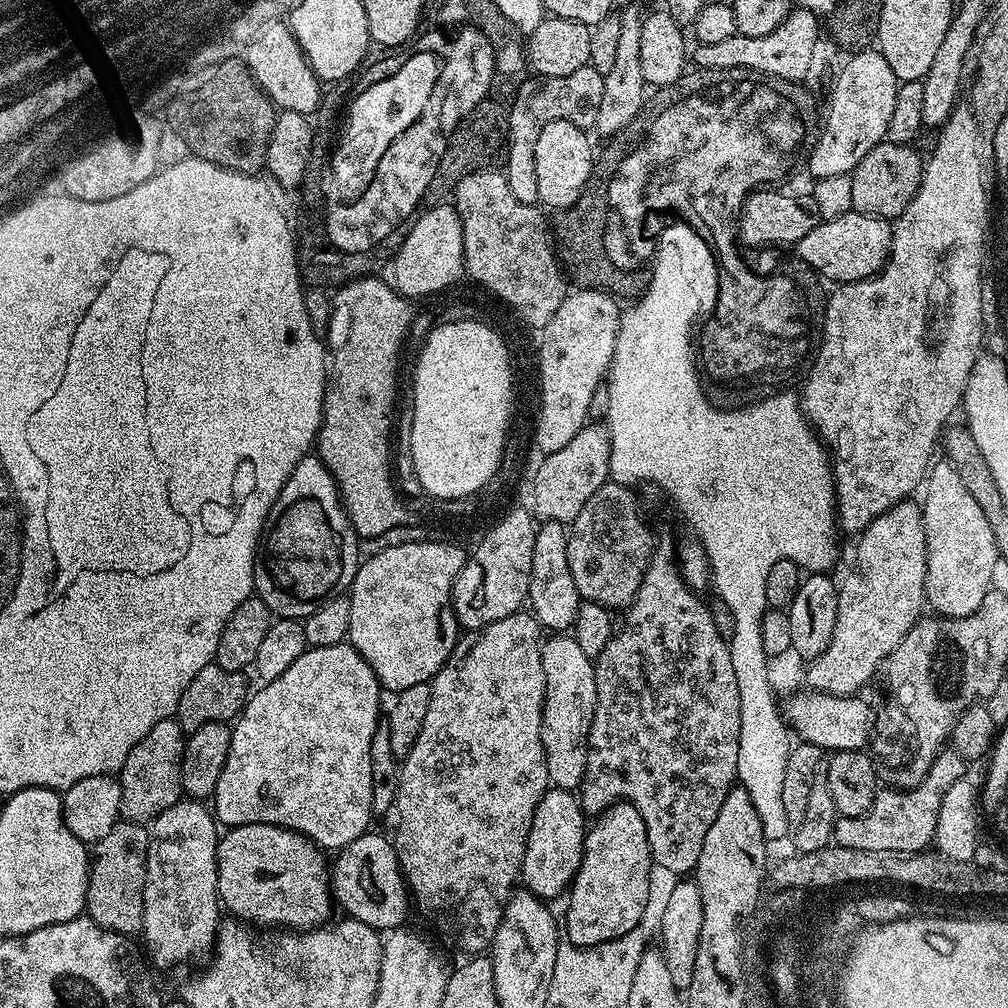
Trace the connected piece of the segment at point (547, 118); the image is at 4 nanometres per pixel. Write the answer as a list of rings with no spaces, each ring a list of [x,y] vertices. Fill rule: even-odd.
[[[591,66],[574,70],[574,74],[561,76],[533,75],[533,82],[524,87],[512,112],[513,149],[509,164],[509,180],[518,202],[536,204],[538,201],[538,178],[534,171],[534,142],[542,134],[542,126],[565,120],[585,130],[595,129],[598,106],[601,105],[604,74]]]

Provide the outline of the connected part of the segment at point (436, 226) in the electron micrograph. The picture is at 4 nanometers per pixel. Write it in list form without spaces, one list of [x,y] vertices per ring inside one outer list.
[[[451,203],[435,205],[432,210],[426,210],[428,216],[417,224],[416,232],[409,236],[403,252],[400,252],[397,263],[396,277],[401,286],[401,295],[409,298],[428,296],[436,286],[430,278],[450,280],[463,273],[464,267],[464,235],[460,215],[456,213]]]

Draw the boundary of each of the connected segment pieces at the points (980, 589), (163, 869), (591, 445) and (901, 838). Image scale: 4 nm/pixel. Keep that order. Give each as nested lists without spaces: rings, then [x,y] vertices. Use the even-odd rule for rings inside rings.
[[[933,463],[923,489],[924,529],[926,530],[926,594],[927,607],[935,615],[966,618],[982,606],[982,598],[993,587],[992,575],[1000,560],[994,530],[986,522],[986,514],[974,502],[974,494],[966,490],[966,482],[951,463]]]
[[[182,798],[174,806],[170,806],[166,810],[162,810],[162,814],[158,814],[156,819],[151,821],[150,835],[148,837],[148,861],[146,862],[146,886],[144,887],[144,913],[142,914],[142,922],[144,923],[142,929],[142,937],[148,943],[147,955],[152,955],[151,963],[157,964],[160,968],[172,968],[175,964],[188,964],[191,960],[200,960],[209,955],[213,951],[216,943],[216,933],[220,931],[222,923],[222,905],[219,896],[216,895],[218,890],[218,866],[216,865],[216,842],[218,839],[218,821],[210,811],[207,803],[191,798]]]
[[[589,422],[584,425],[562,450],[555,450],[552,454],[541,459],[535,465],[533,477],[535,515],[541,521],[556,520],[567,525],[590,502],[590,498],[601,488],[609,483],[610,477],[610,434],[603,423]]]
[[[945,750],[930,766],[926,778],[918,782],[915,788],[897,790],[891,786],[877,791],[876,800],[870,810],[861,816],[840,816],[840,827],[837,835],[841,843],[853,848],[919,848],[924,841],[936,838],[938,824],[938,806],[942,806],[942,798],[946,798],[946,790],[954,786],[954,782],[965,779],[966,761],[958,753]]]

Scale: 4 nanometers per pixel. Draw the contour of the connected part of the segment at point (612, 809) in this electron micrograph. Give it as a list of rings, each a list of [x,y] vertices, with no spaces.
[[[617,802],[603,809],[591,821],[584,833],[584,857],[578,866],[578,874],[572,880],[572,886],[566,893],[568,909],[562,916],[562,924],[566,929],[566,940],[576,947],[598,946],[599,943],[610,942],[611,939],[629,934],[630,930],[640,924],[640,919],[649,911],[648,891],[652,888],[652,870],[654,863],[650,846],[647,842],[646,824],[635,803]]]

